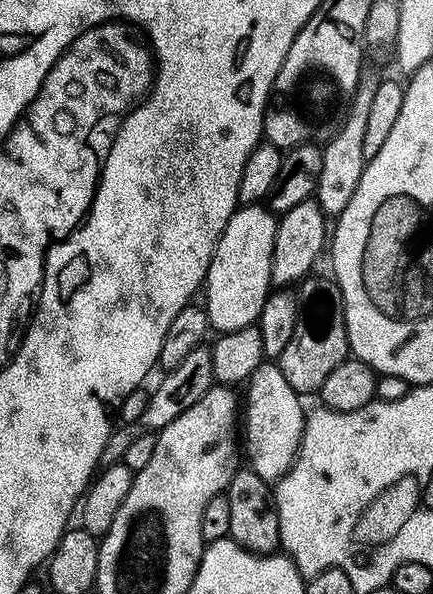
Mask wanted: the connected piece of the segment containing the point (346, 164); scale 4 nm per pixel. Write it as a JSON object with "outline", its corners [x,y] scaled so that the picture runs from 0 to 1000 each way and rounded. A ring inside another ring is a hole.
{"outline":[[[829,145],[827,158],[801,180],[778,227],[751,236],[744,247],[744,283],[730,290],[730,340],[755,364],[778,365],[813,338],[822,311],[831,311],[836,286],[845,283],[850,263],[841,258],[841,224],[850,217],[850,190],[859,190],[861,152]]]}

